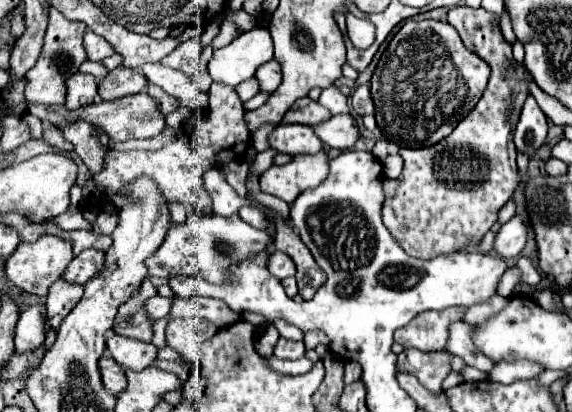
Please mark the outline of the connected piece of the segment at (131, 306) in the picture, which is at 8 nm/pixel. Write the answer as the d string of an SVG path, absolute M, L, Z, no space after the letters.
M144 280L142 286L138 288L138 292L126 304L120 306L116 320L114 320L114 332L128 336L128 338L138 338L138 340L150 342L152 334L154 334L154 328L152 328L154 320L150 320L150 316L146 316L144 304L150 296L156 296L156 294L158 292L156 292L154 284L150 280Z

